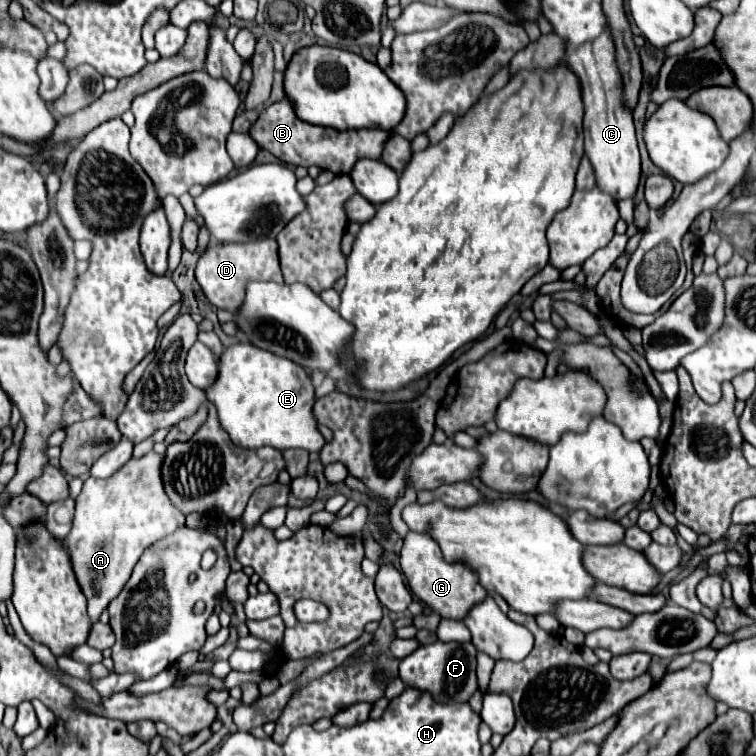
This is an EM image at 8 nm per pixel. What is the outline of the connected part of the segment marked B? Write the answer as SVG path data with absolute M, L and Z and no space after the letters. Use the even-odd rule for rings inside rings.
M288 99L272 103L268 109L262 109L248 135L258 143L258 147L270 151L282 163L310 167L316 165L320 169L332 171L336 175L350 173L358 159L380 159L384 141L390 137L390 131L378 129L358 129L358 131L338 131L334 127L320 127L306 123L296 117Z

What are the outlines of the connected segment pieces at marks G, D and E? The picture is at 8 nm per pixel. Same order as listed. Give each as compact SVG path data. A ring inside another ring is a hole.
M410 531L406 535L404 547L400 553L400 565L406 575L410 591L422 603L426 603L434 613L438 613L442 619L462 621L474 605L478 605L478 603L482 603L482 599L486 599L486 589L478 583L476 575L470 569L466 569L464 565L446 563L438 543L426 533Z
M266 237L266 239L254 239L250 243L224 243L224 245L210 243L210 247L204 253L200 253L196 265L196 279L202 287L202 293L216 309L230 311L236 317L238 307L242 307L246 283L250 283L250 279L284 283L278 263L276 239Z
M236 343L222 353L220 375L216 383L206 389L206 397L216 405L218 419L222 427L228 431L230 439L240 447L258 449L258 447L270 445L280 451L292 449L292 447L300 447L306 451L320 451L326 443L322 433L318 431L318 421L314 419L314 413L312 413L314 401L316 401L312 379L308 377L306 381L306 371L294 361L270 355L270 351L262 351L252 343Z

